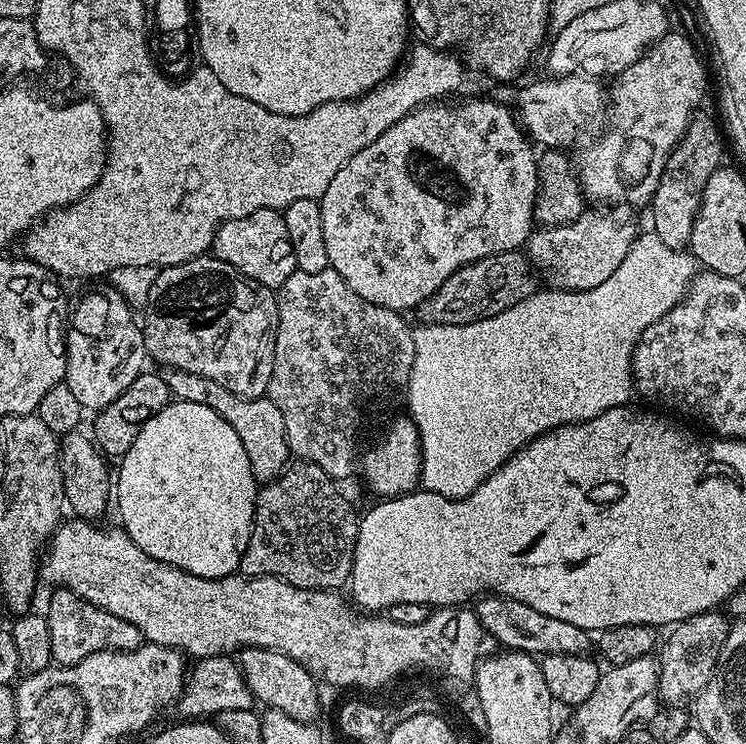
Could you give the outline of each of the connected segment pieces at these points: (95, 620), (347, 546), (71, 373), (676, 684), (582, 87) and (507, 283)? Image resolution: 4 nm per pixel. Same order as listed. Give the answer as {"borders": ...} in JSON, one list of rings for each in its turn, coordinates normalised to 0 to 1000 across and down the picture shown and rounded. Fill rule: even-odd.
{"borders":[[[[76,789],[64,812],[62,827],[67,841],[67,874],[76,894],[103,892],[127,876],[173,876],[190,863],[185,841],[174,841],[164,831],[125,812],[117,812],[94,793]]],[[[397,618],[367,645],[361,645],[343,663],[343,690],[338,698],[335,728],[322,751],[320,767],[340,774],[371,774],[401,790],[456,793],[468,784],[475,755],[475,734],[483,711],[483,694],[454,661],[452,647],[444,645],[426,626]]],[[[141,384],[129,387],[125,392],[118,392],[107,405],[101,405],[94,419],[94,434],[88,441],[88,503],[84,515],[94,519],[94,526],[99,528],[99,535],[115,551],[133,551],[147,546],[158,530],[164,530],[194,499],[196,469],[193,465],[193,448],[189,437],[180,426],[180,417],[158,395],[154,387]]],[[[956,820],[930,825],[913,839],[905,840],[895,856],[889,856],[882,871],[882,902],[885,905],[886,942],[906,946],[910,941],[926,942],[952,917],[962,879],[976,856],[979,833],[969,821]]],[[[782,99],[733,106],[698,117],[689,145],[704,179],[720,195],[761,202],[782,177],[791,176],[803,164],[804,155],[807,161],[812,151],[812,118],[804,114],[808,112],[803,106]]],[[[701,337],[662,341],[638,349],[634,355],[619,356],[614,364],[603,368],[603,374],[598,374],[598,379],[592,379],[588,390],[564,406],[555,419],[556,423],[563,423],[560,427],[563,435],[629,435],[637,430],[657,427],[662,422],[673,422],[673,417],[700,406],[700,401],[720,391],[721,382],[718,382],[717,374],[720,375],[716,370],[713,352]]]]}

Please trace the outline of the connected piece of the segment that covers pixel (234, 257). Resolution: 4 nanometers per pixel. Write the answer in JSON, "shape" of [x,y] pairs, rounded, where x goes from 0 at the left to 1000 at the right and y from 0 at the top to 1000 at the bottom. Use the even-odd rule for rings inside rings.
{"shape":[[[367,280],[340,282],[340,288],[330,293],[314,293],[295,302],[284,321],[282,339],[291,349],[314,358],[314,363],[330,374],[340,374],[340,379],[351,379],[351,384],[366,390],[375,388],[378,379],[383,379],[383,374],[398,364],[381,286]]]}

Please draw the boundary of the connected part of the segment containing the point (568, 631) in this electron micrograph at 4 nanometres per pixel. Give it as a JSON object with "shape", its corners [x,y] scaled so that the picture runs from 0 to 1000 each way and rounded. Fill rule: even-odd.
{"shape":[[[650,798],[637,808],[635,821],[666,867],[688,876],[706,876],[709,882],[728,884],[737,879],[787,878],[790,851],[782,844],[768,841],[765,836],[752,836],[748,831],[737,831],[737,825],[721,825],[705,809],[694,809],[689,804]]]}

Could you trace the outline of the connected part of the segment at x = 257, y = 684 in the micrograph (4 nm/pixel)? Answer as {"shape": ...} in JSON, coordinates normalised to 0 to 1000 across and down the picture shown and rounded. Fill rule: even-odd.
{"shape":[[[323,871],[319,891],[332,926],[347,945],[349,941],[354,945],[355,953],[378,954],[378,960],[389,960],[389,965],[399,965],[399,970],[412,973],[425,966],[422,962],[429,957],[430,921],[425,910],[412,903],[399,890],[394,890],[394,884],[355,871]]]}

